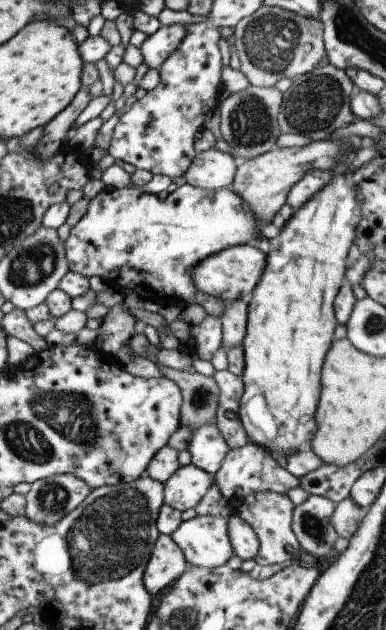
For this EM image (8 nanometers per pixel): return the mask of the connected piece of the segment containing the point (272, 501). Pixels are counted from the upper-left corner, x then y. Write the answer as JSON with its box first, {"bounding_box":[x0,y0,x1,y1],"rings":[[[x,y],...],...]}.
{"bounding_box":[238,492,303,566],"rings":[[[258,492],[248,494],[244,498],[242,508],[238,509],[238,514],[258,534],[260,552],[253,559],[256,564],[262,566],[286,564],[286,562],[296,561],[303,554],[301,543],[293,530],[294,510],[297,510],[297,506],[294,505],[294,502],[286,494]]]}

